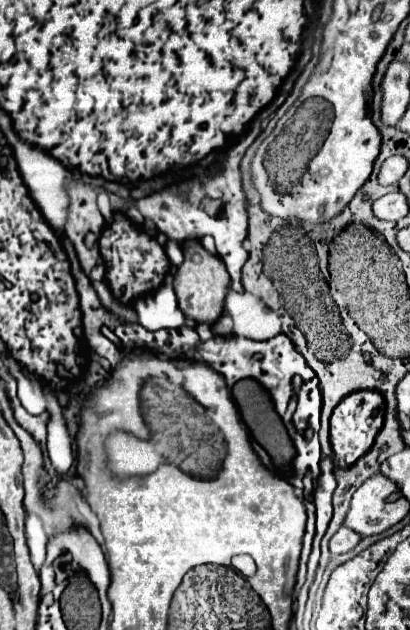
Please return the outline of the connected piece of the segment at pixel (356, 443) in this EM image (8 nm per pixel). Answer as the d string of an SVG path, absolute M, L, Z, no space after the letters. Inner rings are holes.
M356 391L344 397L330 417L330 443L336 467L354 465L374 443L374 437L382 429L384 421L384 399L376 391Z

